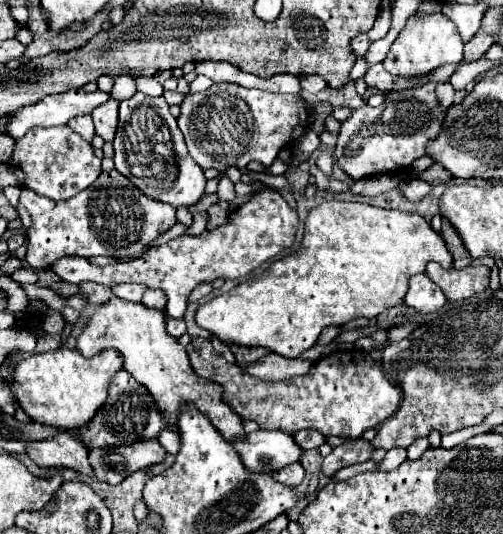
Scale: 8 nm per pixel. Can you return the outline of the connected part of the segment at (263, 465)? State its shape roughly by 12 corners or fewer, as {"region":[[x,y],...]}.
{"region":[[257,429],[231,443],[251,471],[273,473],[299,461],[283,431]]}

